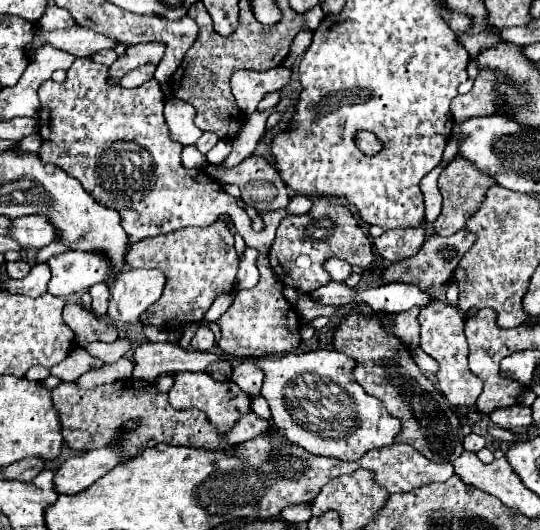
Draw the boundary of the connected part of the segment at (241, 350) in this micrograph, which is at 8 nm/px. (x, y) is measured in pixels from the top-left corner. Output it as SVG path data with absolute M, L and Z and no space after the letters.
M266 254L258 256L260 282L252 290L238 290L234 304L218 320L222 338L218 346L224 354L234 358L264 358L272 354L288 354L300 348L300 316L282 294L282 284L270 270Z

